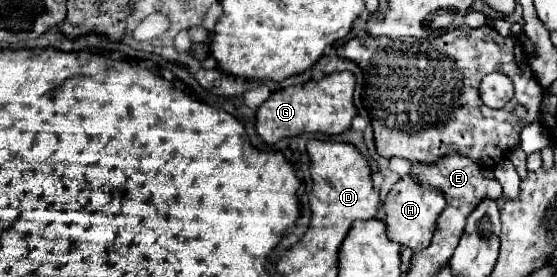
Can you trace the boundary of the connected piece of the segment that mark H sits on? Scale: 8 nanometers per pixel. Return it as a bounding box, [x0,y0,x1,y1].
[383,175,445,253]

